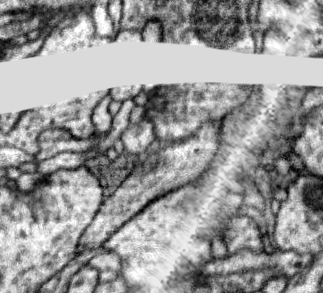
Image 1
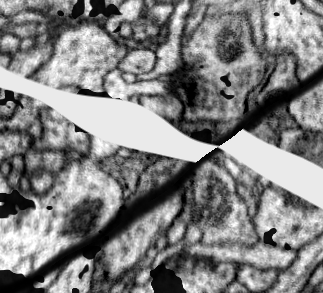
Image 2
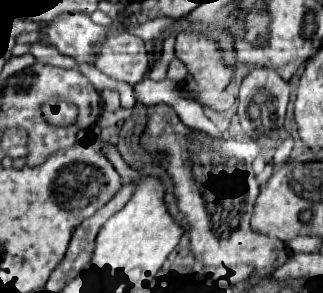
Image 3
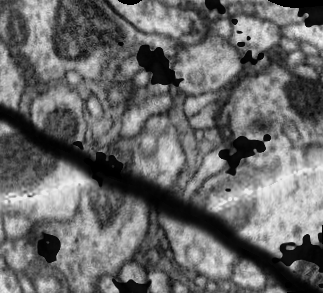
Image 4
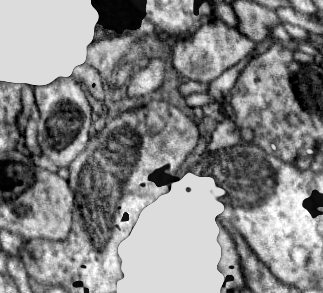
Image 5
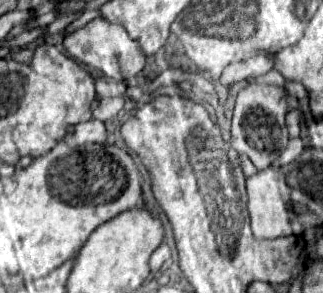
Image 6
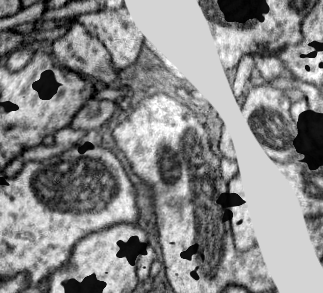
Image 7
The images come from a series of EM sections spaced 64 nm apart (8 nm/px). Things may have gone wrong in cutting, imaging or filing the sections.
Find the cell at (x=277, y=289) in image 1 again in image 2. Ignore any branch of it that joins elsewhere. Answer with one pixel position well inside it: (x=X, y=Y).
(x=256, y=280)

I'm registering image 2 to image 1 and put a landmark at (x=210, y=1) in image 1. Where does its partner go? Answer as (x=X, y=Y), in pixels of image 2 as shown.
(x=224, y=24)

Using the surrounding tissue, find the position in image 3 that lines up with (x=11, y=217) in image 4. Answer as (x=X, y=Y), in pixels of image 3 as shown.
(x=314, y=236)

